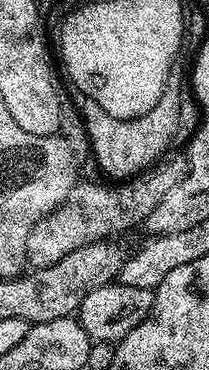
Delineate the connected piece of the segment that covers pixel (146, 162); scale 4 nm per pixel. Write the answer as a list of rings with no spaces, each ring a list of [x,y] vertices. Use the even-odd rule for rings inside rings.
[[[169,77],[162,97],[158,97],[158,105],[154,105],[150,113],[142,113],[142,117],[133,119],[110,117],[110,113],[106,113],[106,109],[102,109],[102,105],[98,105],[94,97],[77,90],[71,92],[72,102],[84,116],[91,158],[96,158],[97,165],[109,175],[105,175],[109,180],[130,179],[141,171],[147,171],[163,157],[164,144],[168,143],[168,139],[172,137],[173,127],[176,127],[177,86],[179,84],[174,77]]]

